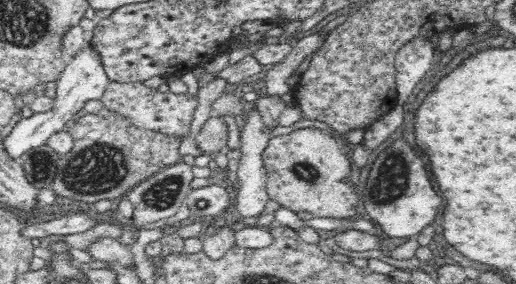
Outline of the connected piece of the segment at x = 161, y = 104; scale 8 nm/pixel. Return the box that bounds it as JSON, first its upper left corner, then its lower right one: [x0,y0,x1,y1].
[100,82,198,138]

